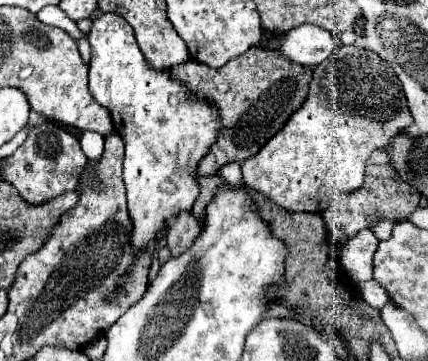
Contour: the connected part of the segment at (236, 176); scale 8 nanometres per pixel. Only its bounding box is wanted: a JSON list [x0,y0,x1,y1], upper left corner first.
[220,164,242,186]

